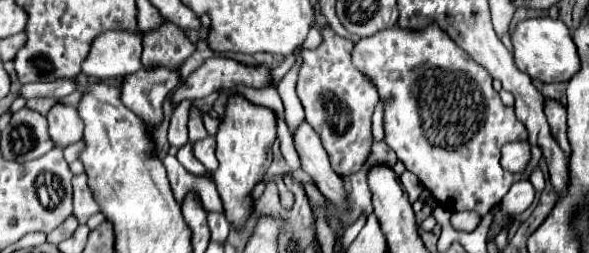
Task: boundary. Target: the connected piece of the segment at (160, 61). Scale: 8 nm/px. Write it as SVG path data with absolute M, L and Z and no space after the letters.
M167 19L159 29L143 33L143 67L181 67L193 51L195 43L187 37L185 29Z

